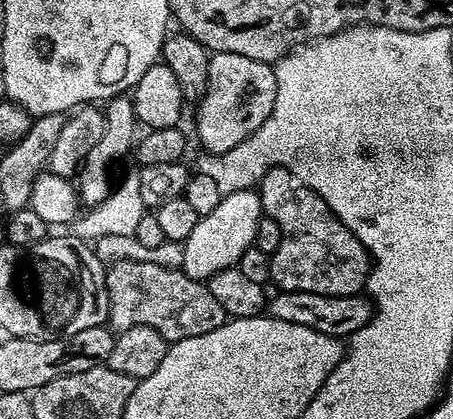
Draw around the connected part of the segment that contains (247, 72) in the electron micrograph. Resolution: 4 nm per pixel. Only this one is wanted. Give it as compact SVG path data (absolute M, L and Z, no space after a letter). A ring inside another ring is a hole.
M212 53L209 56L209 81L196 109L196 137L205 145L209 154L225 153L230 147L238 147L270 115L276 98L276 70L269 62L246 59L246 55Z

